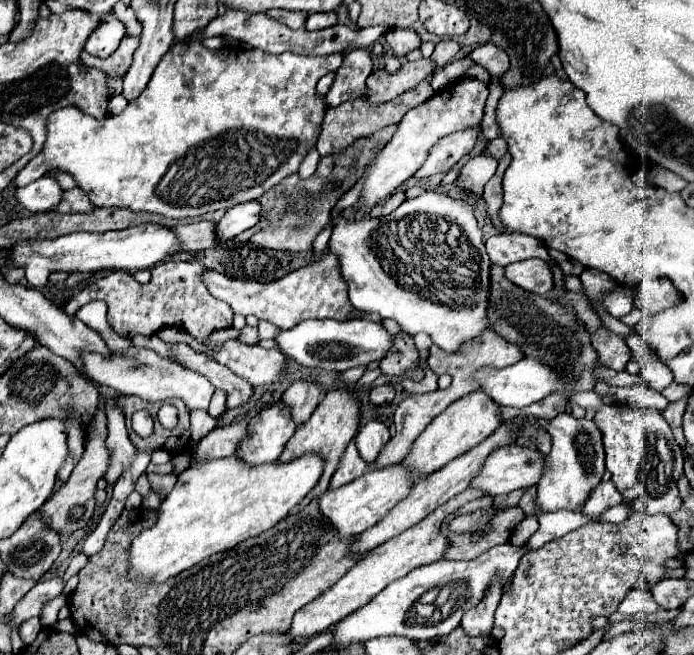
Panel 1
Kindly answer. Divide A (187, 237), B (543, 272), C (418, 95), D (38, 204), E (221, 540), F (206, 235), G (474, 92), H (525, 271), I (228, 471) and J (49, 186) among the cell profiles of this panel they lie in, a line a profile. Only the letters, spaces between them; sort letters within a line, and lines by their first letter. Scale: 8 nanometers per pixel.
A F
B H
C
D J
E I
G

